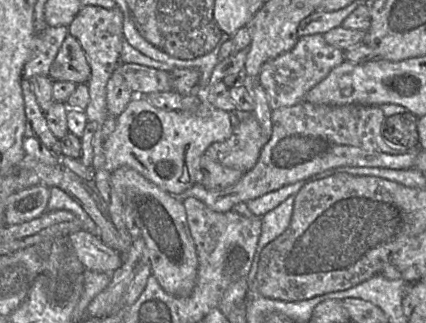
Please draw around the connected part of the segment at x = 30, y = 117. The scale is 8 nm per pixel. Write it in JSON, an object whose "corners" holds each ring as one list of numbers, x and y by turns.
{"corners":[[22,78,21,87,27,120,25,137,37,139,56,156,61,156,59,139,49,129,44,112,36,101,34,93,30,88,29,81]]}

